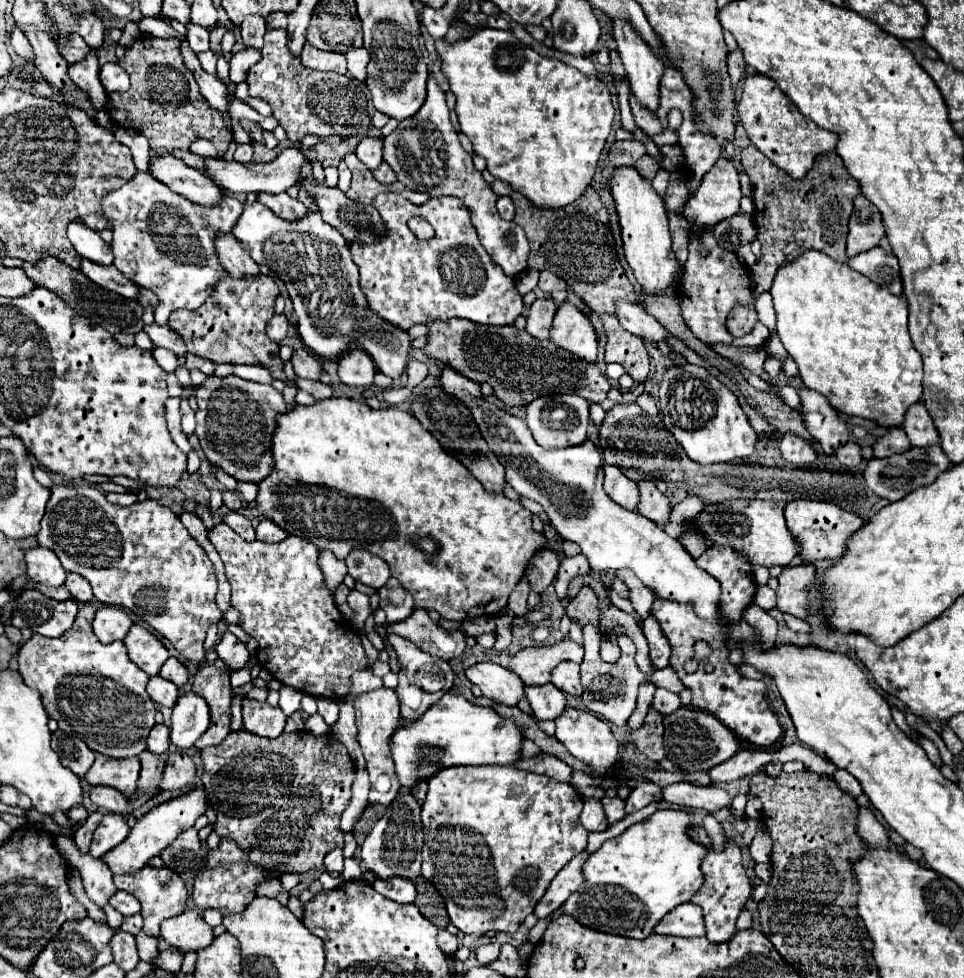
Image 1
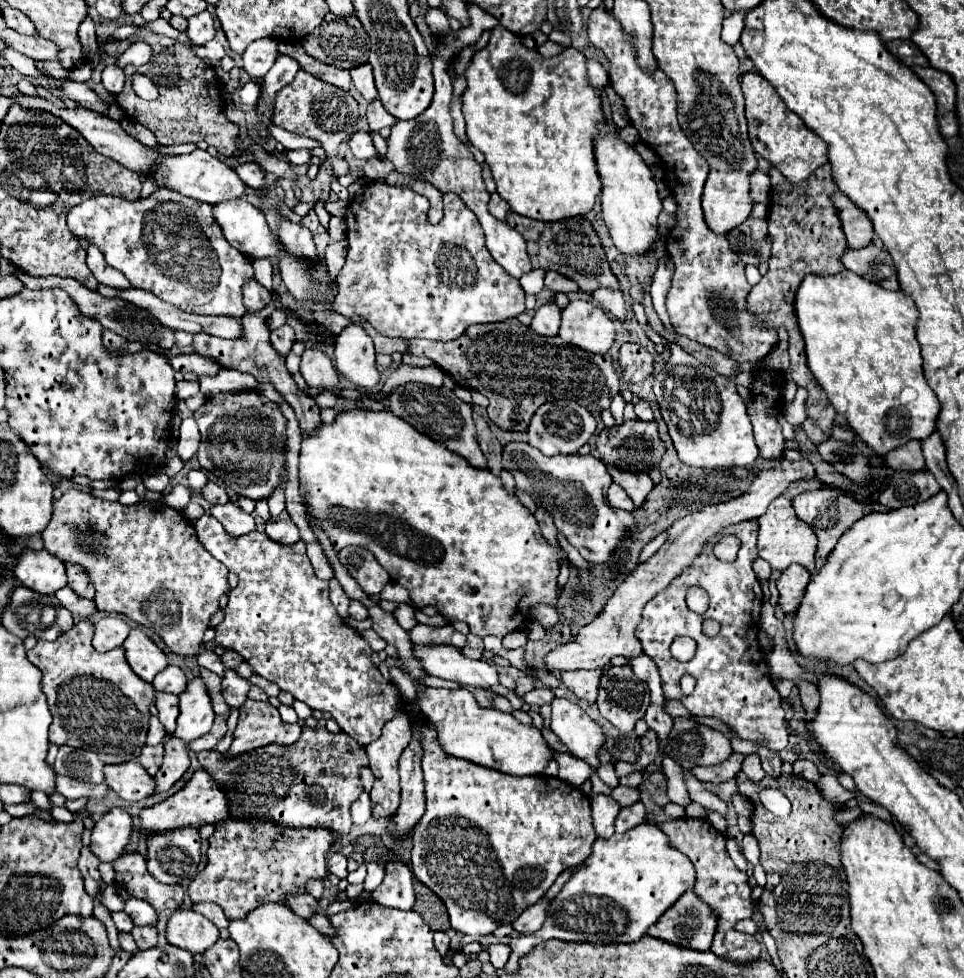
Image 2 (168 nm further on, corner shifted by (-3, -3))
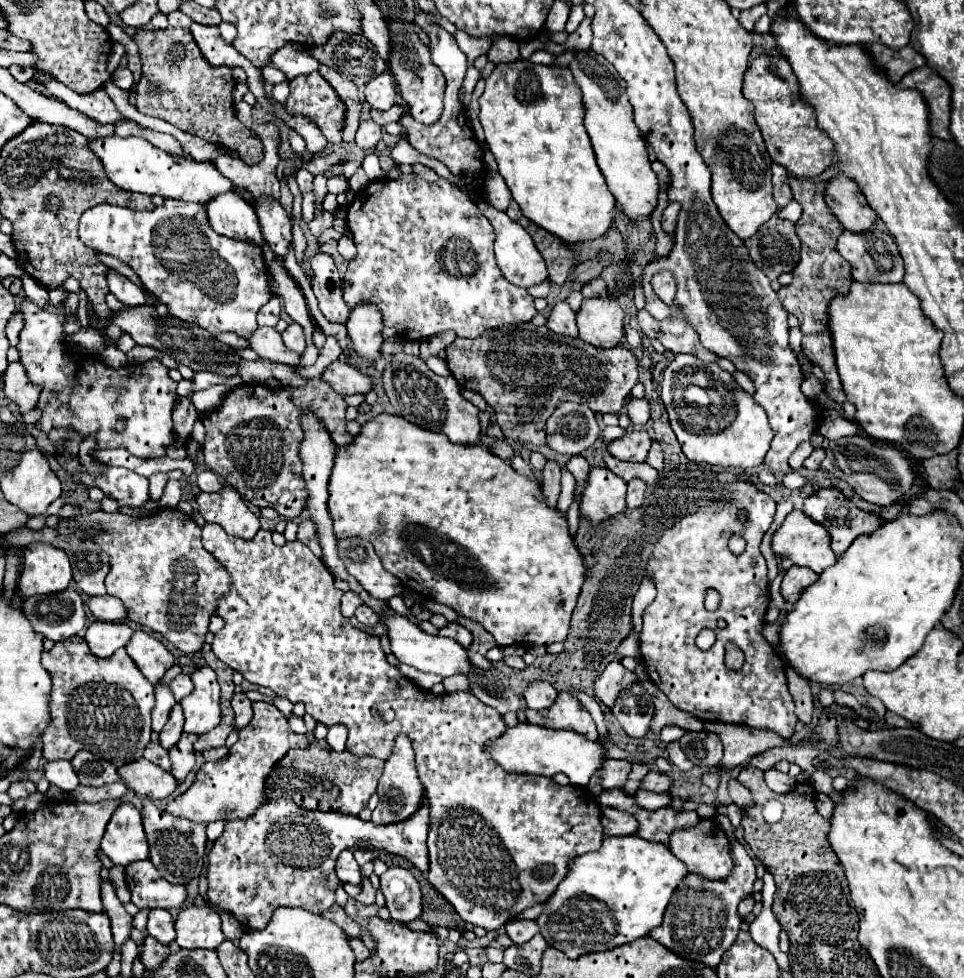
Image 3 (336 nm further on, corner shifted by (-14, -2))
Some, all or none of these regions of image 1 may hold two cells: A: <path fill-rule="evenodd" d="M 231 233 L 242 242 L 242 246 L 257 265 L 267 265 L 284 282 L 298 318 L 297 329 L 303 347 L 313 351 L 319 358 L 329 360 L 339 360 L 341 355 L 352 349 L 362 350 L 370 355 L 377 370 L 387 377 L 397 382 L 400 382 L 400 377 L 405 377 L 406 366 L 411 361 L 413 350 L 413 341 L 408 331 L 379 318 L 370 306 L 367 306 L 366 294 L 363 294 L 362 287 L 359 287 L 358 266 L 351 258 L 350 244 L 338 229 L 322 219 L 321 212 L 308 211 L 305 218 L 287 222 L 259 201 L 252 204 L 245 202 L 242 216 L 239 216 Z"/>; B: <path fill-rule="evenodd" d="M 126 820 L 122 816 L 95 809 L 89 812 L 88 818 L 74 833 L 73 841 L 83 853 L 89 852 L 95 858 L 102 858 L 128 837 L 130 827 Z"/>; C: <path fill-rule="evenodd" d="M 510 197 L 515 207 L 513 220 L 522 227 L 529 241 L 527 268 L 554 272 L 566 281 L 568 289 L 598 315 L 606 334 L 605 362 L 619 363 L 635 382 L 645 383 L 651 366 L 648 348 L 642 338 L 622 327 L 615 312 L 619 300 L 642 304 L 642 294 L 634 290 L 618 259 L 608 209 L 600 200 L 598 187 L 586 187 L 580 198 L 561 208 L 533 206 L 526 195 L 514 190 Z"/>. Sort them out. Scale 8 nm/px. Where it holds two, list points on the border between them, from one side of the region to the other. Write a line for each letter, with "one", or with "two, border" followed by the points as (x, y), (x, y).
A: one
B: two, border (104, 812), (88, 843), (89, 851)
C: one

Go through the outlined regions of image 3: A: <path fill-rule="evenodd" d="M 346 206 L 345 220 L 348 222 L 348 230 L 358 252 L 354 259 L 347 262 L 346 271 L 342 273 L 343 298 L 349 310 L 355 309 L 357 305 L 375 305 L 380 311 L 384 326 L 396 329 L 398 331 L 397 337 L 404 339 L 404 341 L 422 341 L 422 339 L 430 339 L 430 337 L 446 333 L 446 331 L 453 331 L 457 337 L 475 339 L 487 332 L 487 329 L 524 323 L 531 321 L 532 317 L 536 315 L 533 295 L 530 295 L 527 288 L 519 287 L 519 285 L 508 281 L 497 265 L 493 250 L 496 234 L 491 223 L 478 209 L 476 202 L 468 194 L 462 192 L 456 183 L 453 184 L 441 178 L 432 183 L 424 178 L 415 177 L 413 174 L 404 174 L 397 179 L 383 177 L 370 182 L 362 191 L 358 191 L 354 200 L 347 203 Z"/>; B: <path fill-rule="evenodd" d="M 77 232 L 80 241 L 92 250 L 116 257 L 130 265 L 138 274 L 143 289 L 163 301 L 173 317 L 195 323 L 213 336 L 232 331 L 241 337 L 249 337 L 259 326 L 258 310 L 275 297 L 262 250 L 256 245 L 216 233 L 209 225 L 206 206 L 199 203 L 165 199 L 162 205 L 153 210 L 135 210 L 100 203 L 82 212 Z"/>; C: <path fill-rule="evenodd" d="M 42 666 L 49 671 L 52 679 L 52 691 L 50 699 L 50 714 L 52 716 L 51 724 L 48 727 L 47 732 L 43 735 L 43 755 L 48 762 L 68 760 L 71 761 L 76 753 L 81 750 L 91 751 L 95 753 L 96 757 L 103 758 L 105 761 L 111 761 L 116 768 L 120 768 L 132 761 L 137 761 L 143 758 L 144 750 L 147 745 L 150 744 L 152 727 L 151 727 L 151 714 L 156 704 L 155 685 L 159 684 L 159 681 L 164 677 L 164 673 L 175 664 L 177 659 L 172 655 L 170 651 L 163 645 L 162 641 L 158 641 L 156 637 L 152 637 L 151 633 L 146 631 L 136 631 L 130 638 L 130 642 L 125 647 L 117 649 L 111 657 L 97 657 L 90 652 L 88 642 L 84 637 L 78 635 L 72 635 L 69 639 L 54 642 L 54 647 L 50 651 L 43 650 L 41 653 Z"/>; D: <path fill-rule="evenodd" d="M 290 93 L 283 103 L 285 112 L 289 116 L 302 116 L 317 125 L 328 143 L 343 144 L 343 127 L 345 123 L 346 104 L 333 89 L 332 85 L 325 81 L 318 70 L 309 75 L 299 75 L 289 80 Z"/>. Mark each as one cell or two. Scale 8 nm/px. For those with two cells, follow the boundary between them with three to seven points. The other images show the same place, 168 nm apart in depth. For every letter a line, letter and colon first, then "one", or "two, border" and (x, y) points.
A: one
B: one
C: two, border (125, 647), (127, 654), (137, 668), (154, 686)
D: one

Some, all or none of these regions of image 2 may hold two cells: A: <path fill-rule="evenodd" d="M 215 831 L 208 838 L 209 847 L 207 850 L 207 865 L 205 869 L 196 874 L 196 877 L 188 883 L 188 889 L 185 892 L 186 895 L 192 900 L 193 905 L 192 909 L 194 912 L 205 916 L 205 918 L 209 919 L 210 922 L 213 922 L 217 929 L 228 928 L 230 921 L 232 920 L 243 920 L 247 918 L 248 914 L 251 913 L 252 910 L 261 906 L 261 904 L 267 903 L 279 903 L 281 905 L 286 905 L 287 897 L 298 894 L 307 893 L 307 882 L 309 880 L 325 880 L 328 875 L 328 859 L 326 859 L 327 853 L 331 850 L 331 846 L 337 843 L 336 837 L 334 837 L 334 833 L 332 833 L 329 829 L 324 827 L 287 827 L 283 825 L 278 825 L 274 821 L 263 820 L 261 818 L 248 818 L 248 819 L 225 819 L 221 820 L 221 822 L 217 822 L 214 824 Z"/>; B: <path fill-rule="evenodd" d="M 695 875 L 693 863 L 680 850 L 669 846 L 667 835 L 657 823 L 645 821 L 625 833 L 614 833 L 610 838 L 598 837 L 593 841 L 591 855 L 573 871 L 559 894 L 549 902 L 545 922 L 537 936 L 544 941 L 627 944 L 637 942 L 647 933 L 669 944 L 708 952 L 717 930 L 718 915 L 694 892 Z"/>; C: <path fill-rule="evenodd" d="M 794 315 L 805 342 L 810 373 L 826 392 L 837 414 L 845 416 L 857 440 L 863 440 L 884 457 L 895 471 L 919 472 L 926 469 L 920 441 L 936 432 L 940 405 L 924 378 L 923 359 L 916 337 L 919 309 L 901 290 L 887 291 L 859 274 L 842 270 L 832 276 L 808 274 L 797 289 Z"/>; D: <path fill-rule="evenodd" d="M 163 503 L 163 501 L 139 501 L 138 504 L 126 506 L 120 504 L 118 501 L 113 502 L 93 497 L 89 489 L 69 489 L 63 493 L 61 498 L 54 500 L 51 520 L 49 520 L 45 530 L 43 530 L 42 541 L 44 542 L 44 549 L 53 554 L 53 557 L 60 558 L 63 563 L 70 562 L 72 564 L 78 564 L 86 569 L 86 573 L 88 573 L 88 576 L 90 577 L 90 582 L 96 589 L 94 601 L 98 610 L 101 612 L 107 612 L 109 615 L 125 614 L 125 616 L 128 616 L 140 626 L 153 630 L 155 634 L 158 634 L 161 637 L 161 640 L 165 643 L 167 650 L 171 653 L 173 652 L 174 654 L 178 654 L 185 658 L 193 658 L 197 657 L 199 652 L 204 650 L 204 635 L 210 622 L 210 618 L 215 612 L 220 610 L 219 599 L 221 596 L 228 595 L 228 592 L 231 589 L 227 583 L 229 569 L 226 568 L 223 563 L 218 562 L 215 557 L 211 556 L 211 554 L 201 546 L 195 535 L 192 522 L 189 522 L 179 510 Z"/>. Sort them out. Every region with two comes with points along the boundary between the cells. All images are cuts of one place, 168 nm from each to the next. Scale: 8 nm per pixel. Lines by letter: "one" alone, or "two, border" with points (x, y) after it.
A: two, border (193, 903), (203, 900), (212, 901), (230, 920)
B: two, border (693, 889), (687, 889), (646, 930), (647, 932)
C: two, border (919, 441), (916, 439), (907, 441), (884, 457)
D: one

